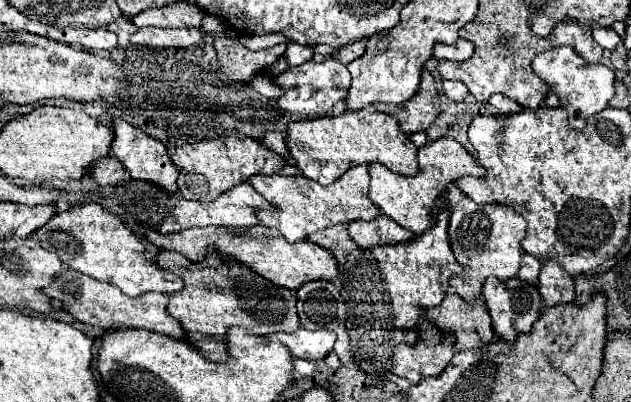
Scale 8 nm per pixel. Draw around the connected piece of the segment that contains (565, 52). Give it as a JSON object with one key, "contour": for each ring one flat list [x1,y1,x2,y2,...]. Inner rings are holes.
{"contour":[[560,46,536,54,532,60,532,72,538,74,560,98,560,106,566,108,568,126,572,126,572,130,582,130,586,126,586,118,604,110,608,100,614,96,614,70,586,62,580,54,576,54,576,50,572,50,572,46]]}

